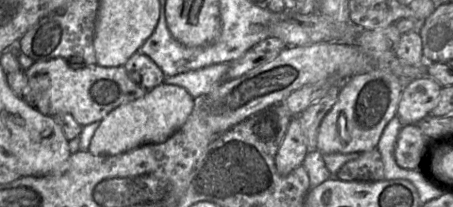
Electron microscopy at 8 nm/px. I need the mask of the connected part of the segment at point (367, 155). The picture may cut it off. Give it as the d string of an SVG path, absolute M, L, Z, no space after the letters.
M377 148L360 153L356 160L345 163L335 177L341 181L375 182L385 180L382 156Z

